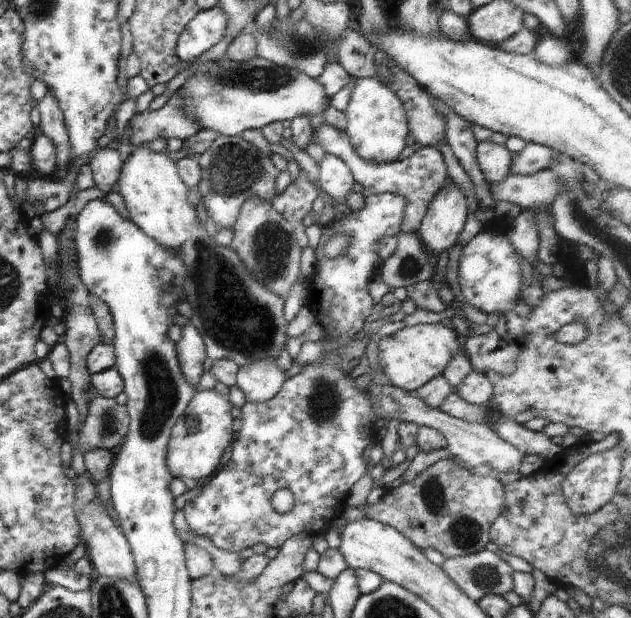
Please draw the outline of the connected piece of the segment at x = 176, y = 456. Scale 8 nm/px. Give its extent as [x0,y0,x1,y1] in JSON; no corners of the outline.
[166,389,235,483]

